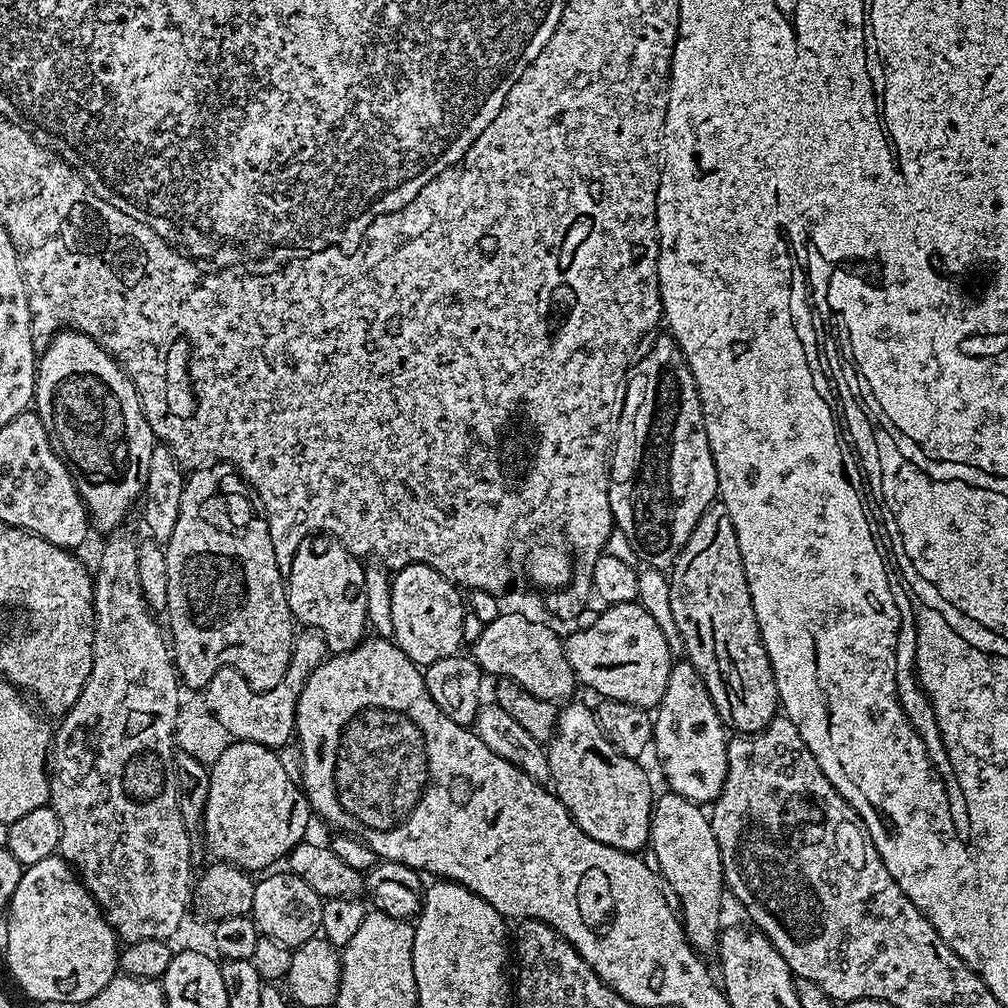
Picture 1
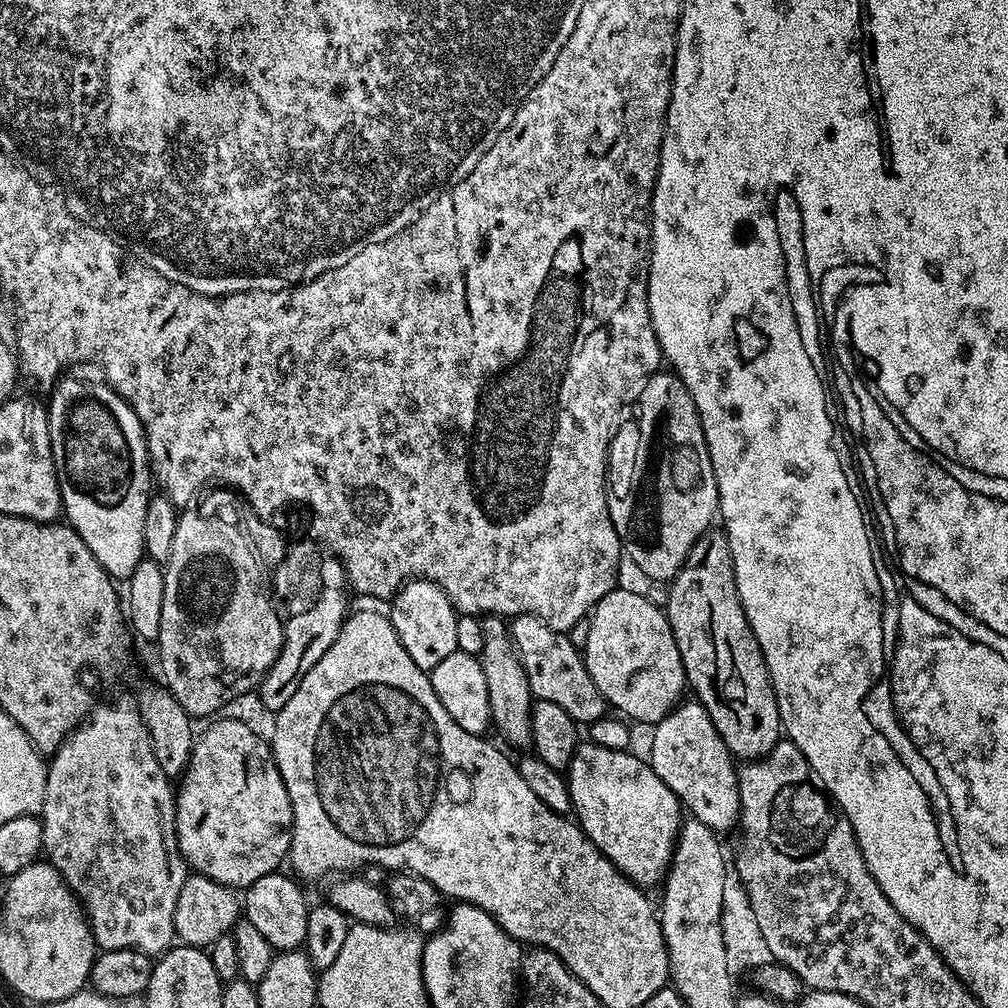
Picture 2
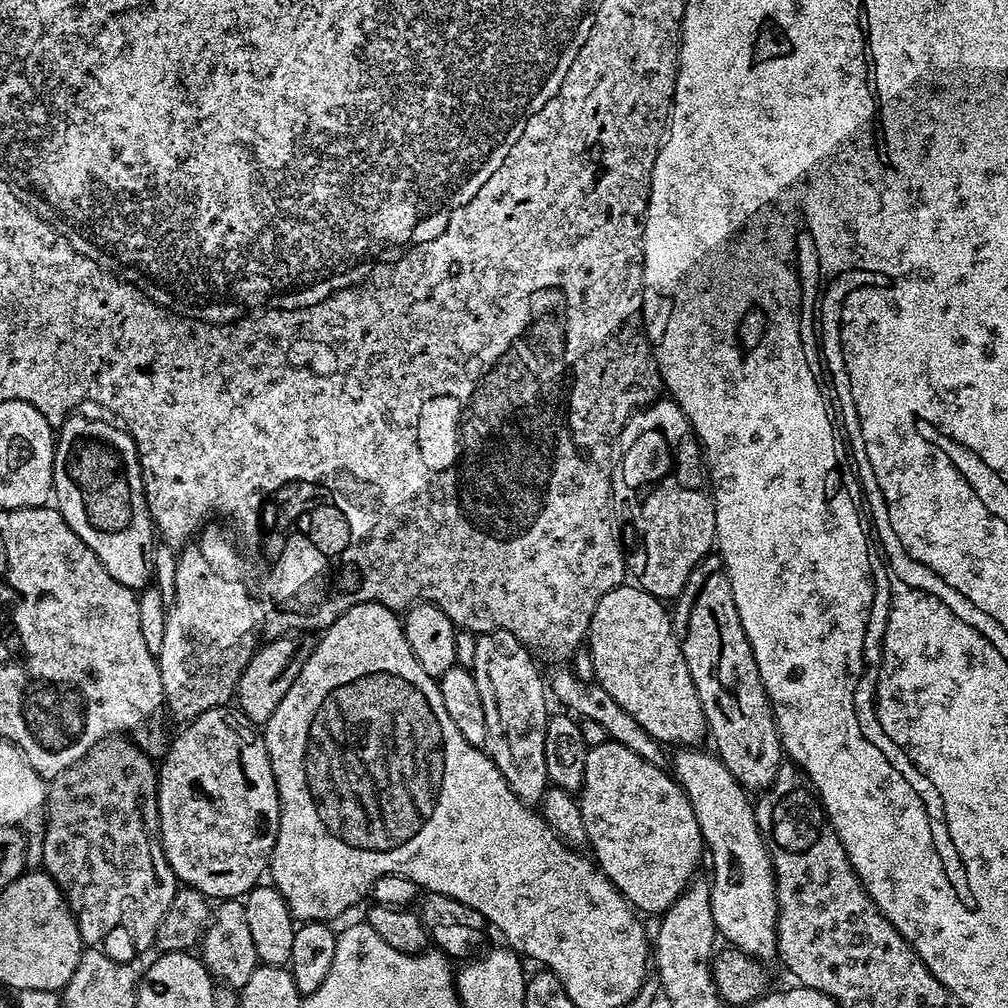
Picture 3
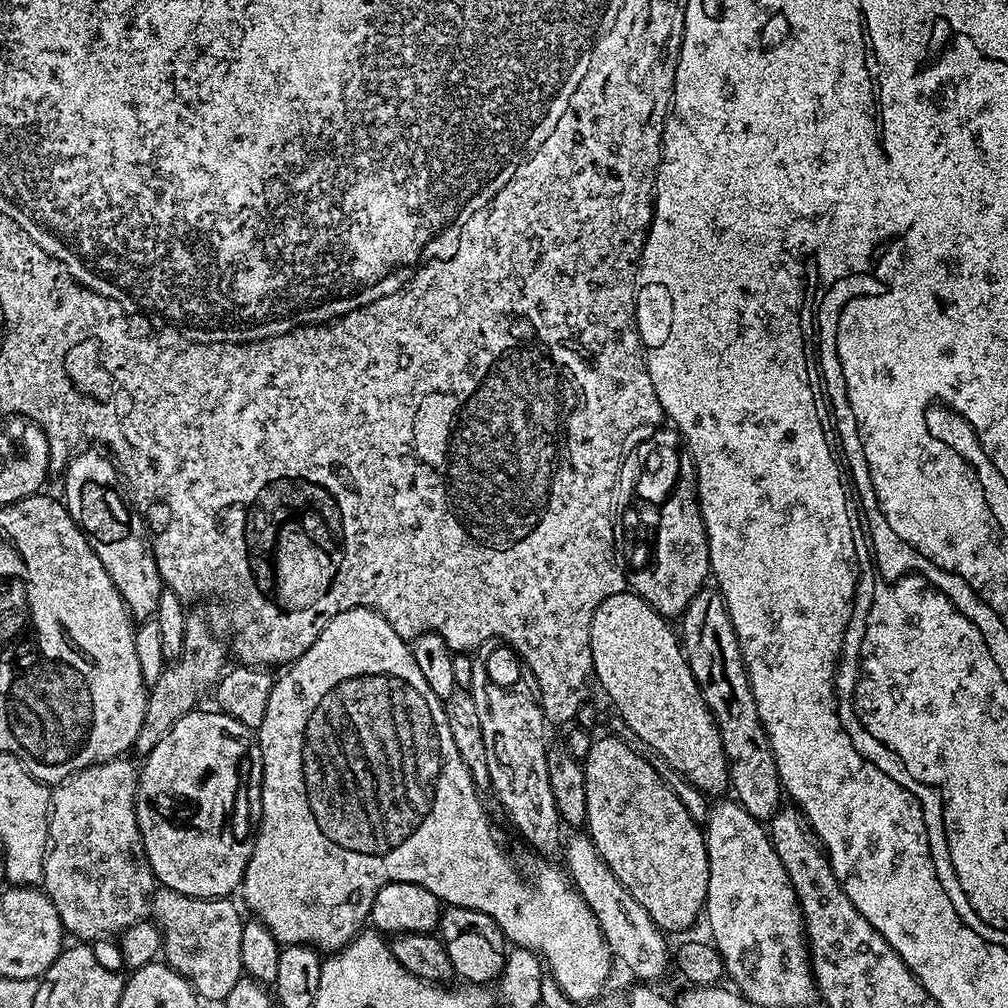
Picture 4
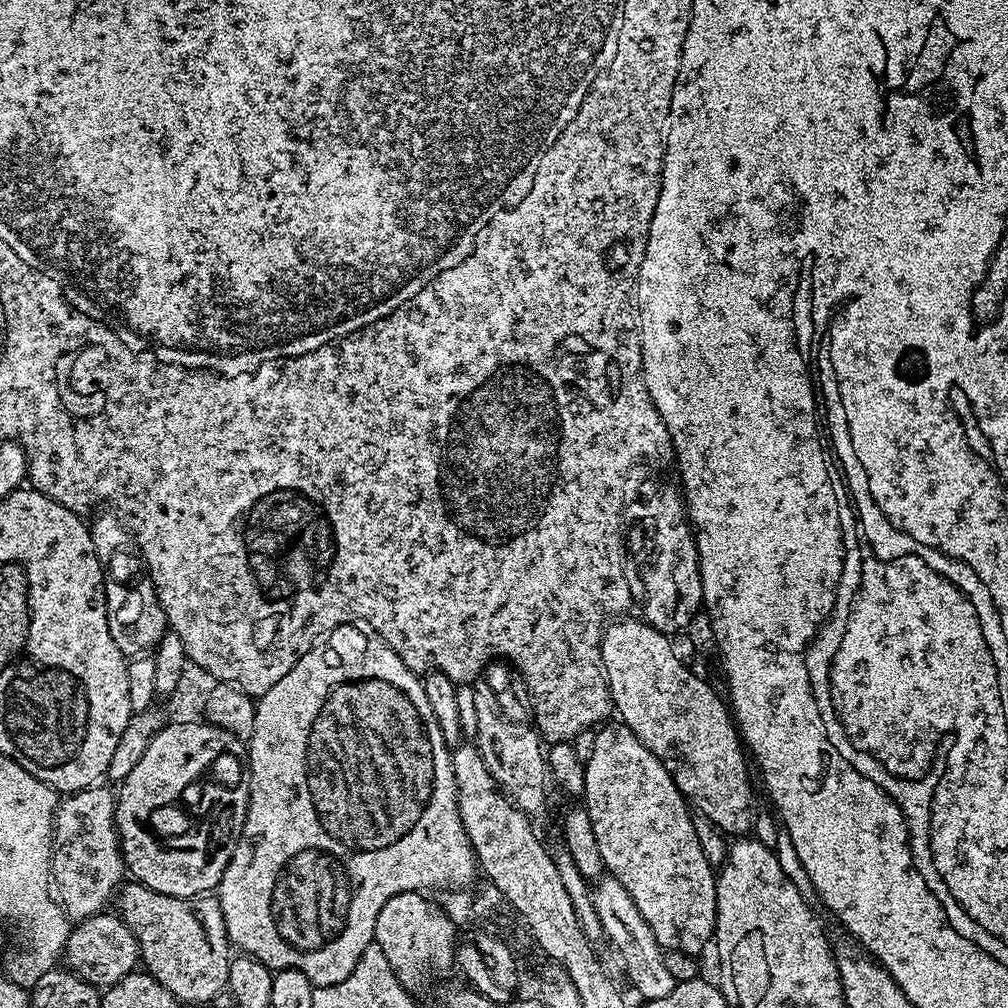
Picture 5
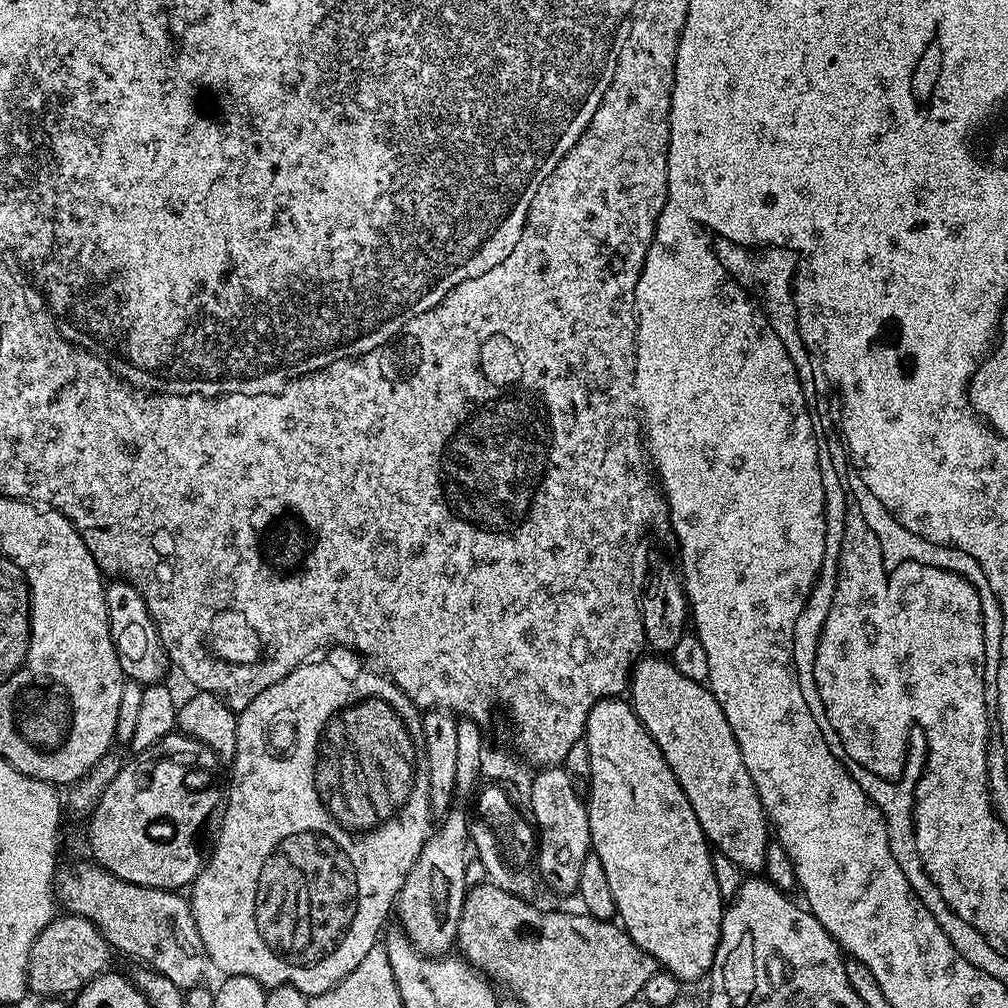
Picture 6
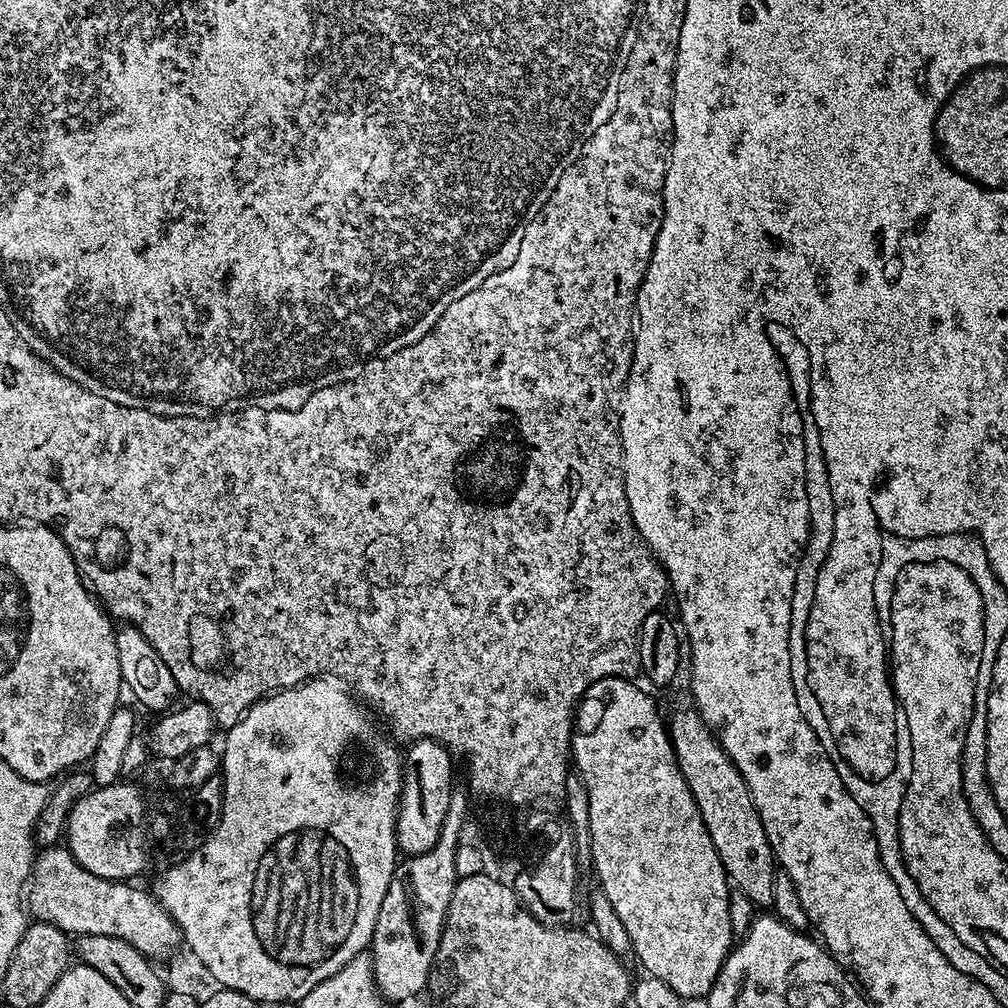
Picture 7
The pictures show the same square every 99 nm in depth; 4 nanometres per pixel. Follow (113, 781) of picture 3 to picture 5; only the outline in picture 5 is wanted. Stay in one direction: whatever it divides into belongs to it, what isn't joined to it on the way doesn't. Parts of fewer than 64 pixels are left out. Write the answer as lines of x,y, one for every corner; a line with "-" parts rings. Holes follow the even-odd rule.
93,786
65,795
56,805
56,817
52,823
51,885
65,916
72,922
103,913
111,900
113,903
126,876
124,855
120,852
120,835
116,832
116,797
113,789
104,787

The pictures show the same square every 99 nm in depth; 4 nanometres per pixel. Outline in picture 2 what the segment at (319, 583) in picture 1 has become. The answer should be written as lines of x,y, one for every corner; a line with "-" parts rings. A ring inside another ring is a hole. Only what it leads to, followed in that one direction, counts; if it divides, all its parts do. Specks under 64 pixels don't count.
326,557
320,566
321,589
307,609
298,614
289,615
284,623
284,644
274,666
260,683
258,695
269,713
280,711
286,702
294,696
302,677
313,668
314,663
333,645
348,617
346,594
348,595
347,576
344,566
337,558

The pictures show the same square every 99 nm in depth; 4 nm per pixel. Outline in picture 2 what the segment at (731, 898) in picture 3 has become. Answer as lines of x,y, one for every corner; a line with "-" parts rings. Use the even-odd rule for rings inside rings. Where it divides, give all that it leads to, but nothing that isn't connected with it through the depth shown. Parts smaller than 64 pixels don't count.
688,699
677,704
665,720
651,729
650,763
654,774
670,786
681,805
692,811
689,812
691,819
710,826
717,834
725,834
737,827
740,818
738,768
726,742
722,742
718,730
714,730
710,714
706,714
699,700

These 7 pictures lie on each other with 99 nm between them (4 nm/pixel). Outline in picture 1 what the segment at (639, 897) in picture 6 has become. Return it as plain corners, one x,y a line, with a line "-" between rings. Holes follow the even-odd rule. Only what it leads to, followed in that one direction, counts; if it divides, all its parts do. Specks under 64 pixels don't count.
568,702
559,709
556,718
556,735
547,745
548,765
552,775
550,784
556,797
564,803
572,820
590,838
606,846
614,846
623,852
639,853
640,847
649,843
652,834
652,806
654,791
648,776
639,768
637,761
616,751
603,735
596,720
595,711
584,704

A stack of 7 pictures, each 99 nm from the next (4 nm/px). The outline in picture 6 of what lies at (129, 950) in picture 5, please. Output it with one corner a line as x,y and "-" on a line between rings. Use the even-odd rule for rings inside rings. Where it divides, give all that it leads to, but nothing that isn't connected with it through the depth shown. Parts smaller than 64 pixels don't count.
72,913
53,917
31,947
28,989
39,998
73,995
111,967
111,956
114,956
111,944
89,919

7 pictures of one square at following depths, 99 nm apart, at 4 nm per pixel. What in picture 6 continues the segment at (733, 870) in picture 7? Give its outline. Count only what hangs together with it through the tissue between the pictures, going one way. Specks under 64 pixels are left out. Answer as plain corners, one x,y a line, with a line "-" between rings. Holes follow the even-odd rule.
656,654
646,656
637,659
630,677
630,703
634,714
640,719
650,738
654,738
658,750
662,750
674,778
678,778
702,826
709,845
730,858
730,862
734,862
734,866
738,866
741,872
763,873
766,846
770,843
770,821
764,814
760,795
754,786
754,778
750,778
750,770
746,770
746,762
742,762
742,750
734,738
734,730
730,730
730,722
726,722
726,714
722,714
722,706
718,706
711,690
701,681
699,684
686,673
679,672
668,661
671,659
661,658

